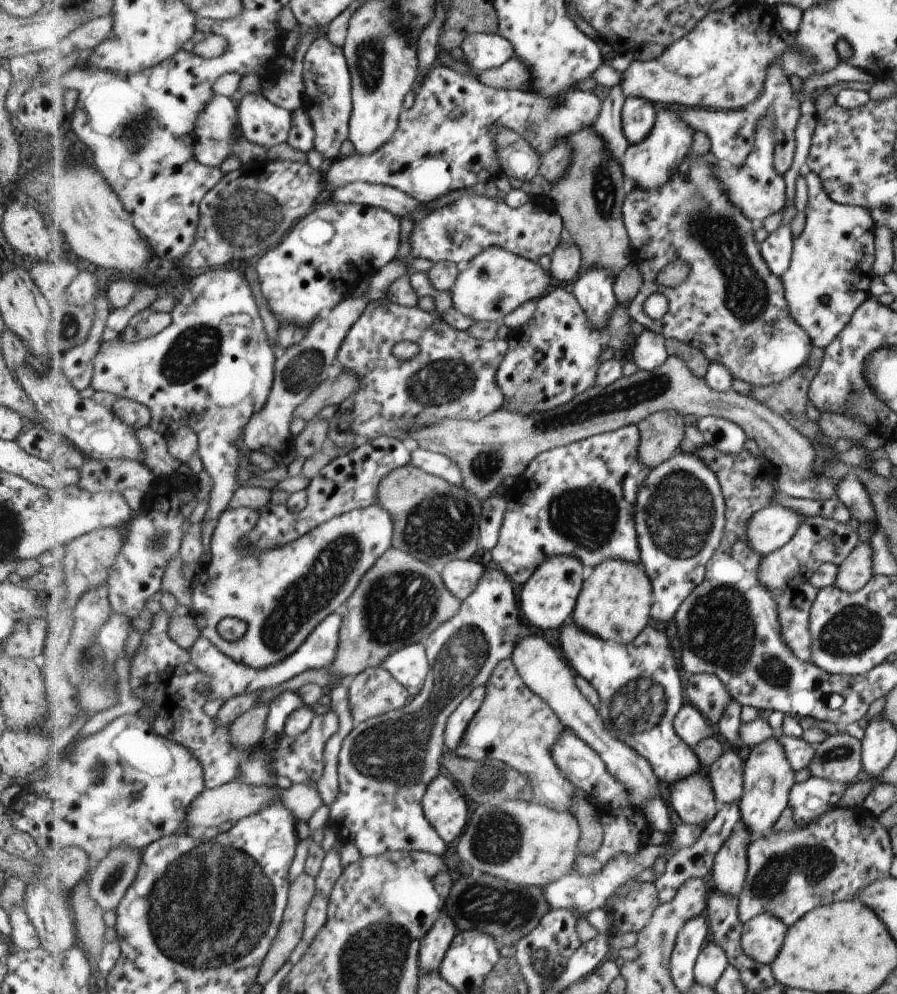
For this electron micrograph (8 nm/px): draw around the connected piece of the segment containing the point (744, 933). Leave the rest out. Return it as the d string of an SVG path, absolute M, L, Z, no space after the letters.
M767 912L754 916L742 924L740 947L752 961L763 967L781 951L782 942L786 938L788 928L773 914Z

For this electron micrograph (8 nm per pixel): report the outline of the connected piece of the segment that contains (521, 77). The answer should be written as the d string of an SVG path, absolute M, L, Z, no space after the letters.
M514 56L502 67L492 68L477 74L478 79L487 86L496 89L521 88L527 80L531 80L531 72L524 62Z

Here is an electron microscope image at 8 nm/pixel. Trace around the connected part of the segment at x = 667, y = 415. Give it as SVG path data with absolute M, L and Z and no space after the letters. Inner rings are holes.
M661 411L638 424L642 431L640 459L654 469L669 460L685 438L685 418L677 411Z

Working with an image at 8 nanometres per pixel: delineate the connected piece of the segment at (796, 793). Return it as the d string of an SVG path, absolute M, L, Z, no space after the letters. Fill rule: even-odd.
M811 776L801 783L794 783L788 794L788 806L797 826L805 826L831 808L835 808L847 783Z

